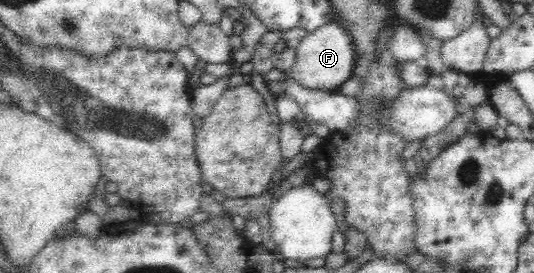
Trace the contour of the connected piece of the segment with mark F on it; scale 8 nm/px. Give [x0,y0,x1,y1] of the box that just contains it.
[290,20,355,92]

